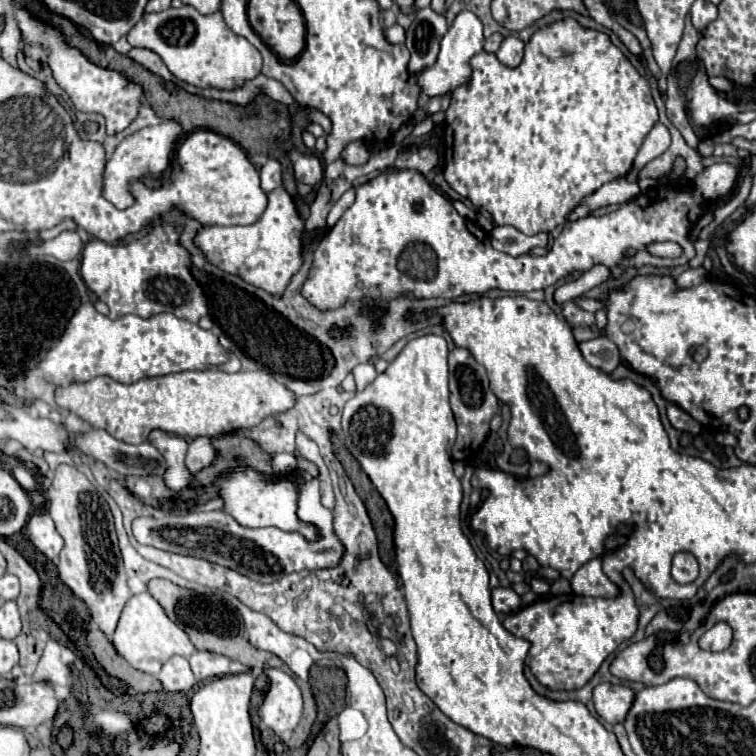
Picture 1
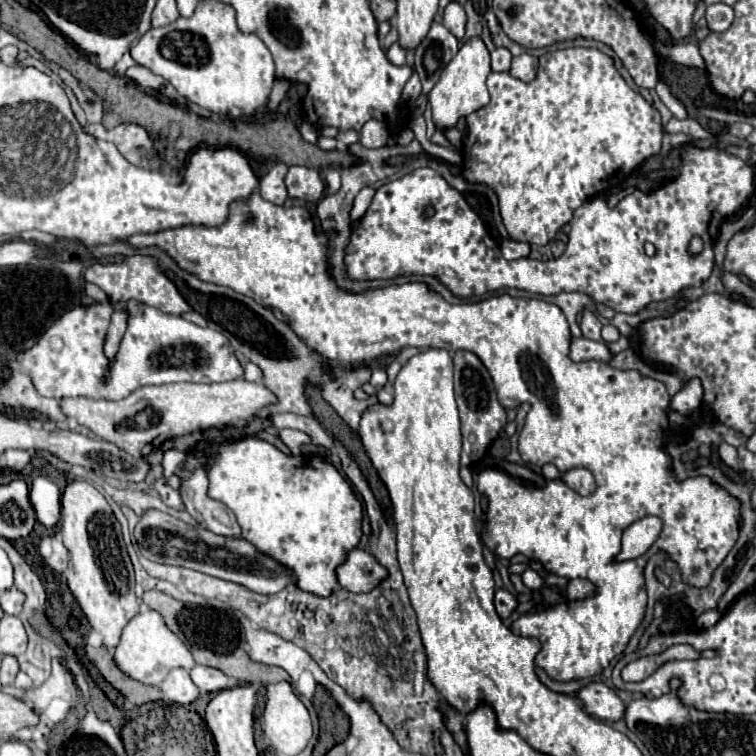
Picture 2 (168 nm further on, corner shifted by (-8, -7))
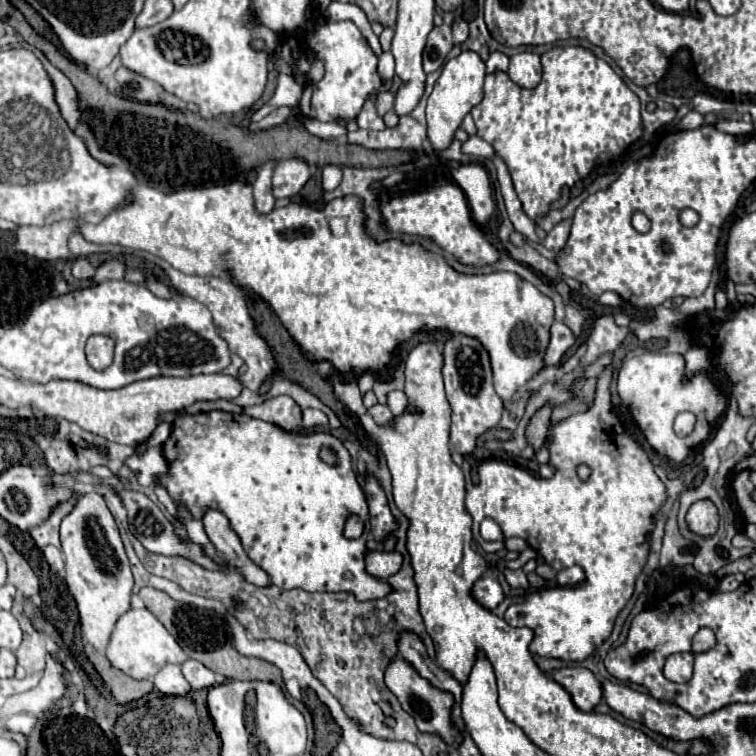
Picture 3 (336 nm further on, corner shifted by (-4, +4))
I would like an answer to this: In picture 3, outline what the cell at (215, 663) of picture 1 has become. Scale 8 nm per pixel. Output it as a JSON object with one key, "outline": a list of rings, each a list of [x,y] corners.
{"outline":[[[185,660],[181,670],[183,670],[183,676],[187,678],[187,682],[191,684],[193,690],[211,688],[213,684],[217,684],[217,674],[213,670],[209,670],[209,668],[205,668],[197,660]]]}

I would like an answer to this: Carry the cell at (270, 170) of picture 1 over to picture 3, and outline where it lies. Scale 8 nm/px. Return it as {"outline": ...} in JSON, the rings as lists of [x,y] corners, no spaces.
{"outline":[[[269,160],[261,166],[259,174],[257,174],[257,180],[253,184],[253,196],[255,196],[255,206],[259,212],[267,214],[273,210],[275,206],[275,196],[273,196],[273,190],[271,190],[271,176],[273,176],[273,168],[275,168],[275,160]]]}

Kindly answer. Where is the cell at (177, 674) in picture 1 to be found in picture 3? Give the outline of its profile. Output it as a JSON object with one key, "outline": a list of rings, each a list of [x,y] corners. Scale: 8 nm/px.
{"outline":[[[165,664],[153,678],[155,688],[161,694],[171,694],[171,696],[185,696],[187,692],[191,692],[189,682],[185,680],[181,668],[177,664]]]}

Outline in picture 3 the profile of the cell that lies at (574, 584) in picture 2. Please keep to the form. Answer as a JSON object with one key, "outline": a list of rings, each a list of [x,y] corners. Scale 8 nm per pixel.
{"outline":[[[571,566],[571,568],[563,568],[557,574],[557,582],[561,586],[575,586],[579,582],[583,582],[583,568],[581,566]]]}

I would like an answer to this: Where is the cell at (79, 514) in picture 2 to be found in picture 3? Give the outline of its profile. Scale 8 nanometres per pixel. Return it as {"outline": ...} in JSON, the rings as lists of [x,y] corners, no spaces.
{"outline":[[[97,490],[77,496],[75,508],[61,520],[59,536],[65,552],[65,580],[79,610],[83,652],[85,654],[87,644],[93,644],[99,652],[103,652],[115,622],[129,610],[133,576],[119,528]]]}

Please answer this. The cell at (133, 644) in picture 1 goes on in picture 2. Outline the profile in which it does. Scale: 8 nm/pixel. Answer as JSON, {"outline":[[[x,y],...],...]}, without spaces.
{"outline":[[[141,607],[141,611],[123,629],[121,641],[115,649],[115,663],[131,679],[153,687],[159,687],[161,679],[165,679],[171,669],[183,667],[189,671],[195,665],[193,657],[189,655],[189,649],[181,643],[181,639],[177,639],[177,635],[173,635],[165,627],[161,615],[157,615],[157,611],[149,607]]]}

